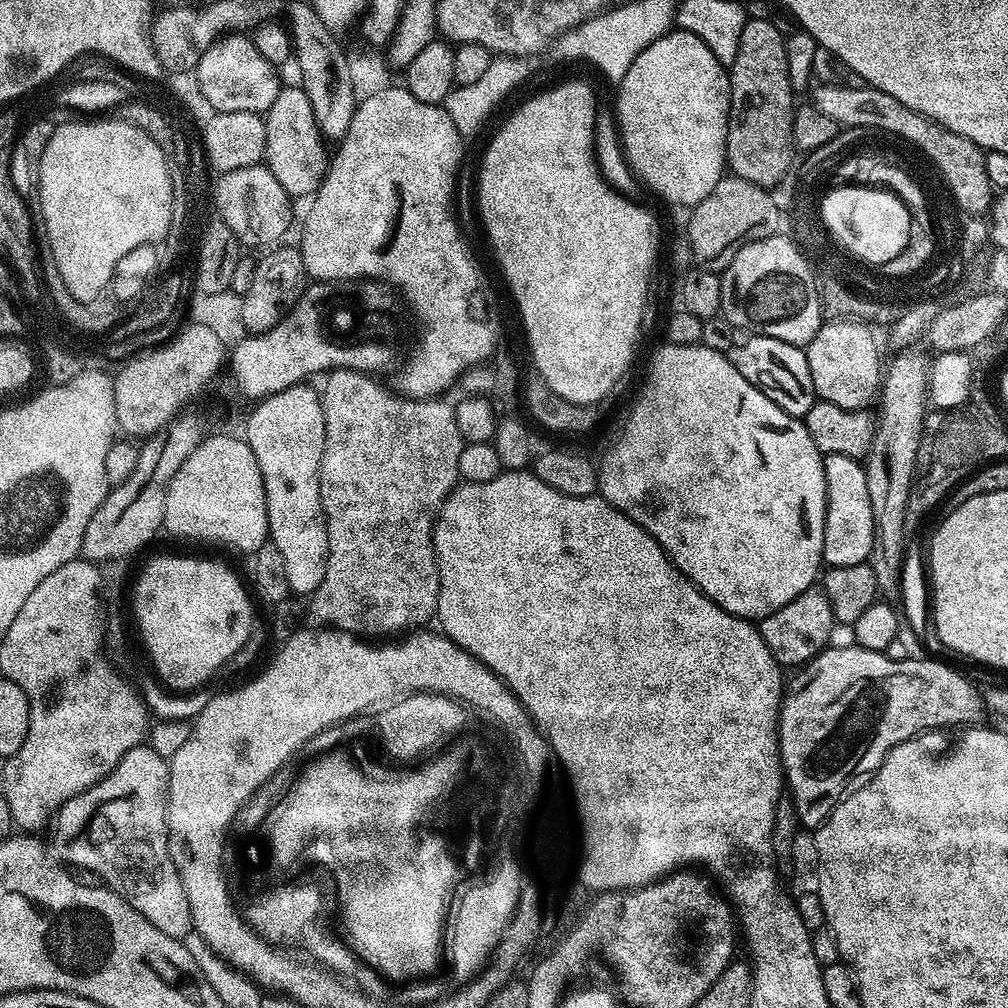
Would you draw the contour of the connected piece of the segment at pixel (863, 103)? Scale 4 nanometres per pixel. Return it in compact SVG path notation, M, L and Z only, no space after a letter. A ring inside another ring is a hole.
M859 86L860 88L846 87L839 89L841 91L840 100L836 100L830 105L831 114L836 119L837 124L841 126L849 124L852 128L864 128L864 130L871 130L874 126L879 126L904 133L915 140L916 144L923 145L924 149L927 149L935 157L936 163L944 170L944 175L948 176L948 180L951 180L952 188L955 189L956 196L959 196L964 208L979 211L983 214L991 209L994 189L990 177L986 175L985 149L980 148L966 138L956 140L958 134L952 133L948 136L950 130L944 128L941 124L935 124L933 120L928 124L924 124L925 117L922 120L916 120L914 110L902 106L902 102L898 102L898 98L890 98L890 94L886 94L882 90L867 86Z

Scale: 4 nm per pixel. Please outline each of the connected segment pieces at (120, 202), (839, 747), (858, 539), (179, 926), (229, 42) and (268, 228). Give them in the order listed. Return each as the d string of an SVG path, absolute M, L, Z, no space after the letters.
M96 118L93 124L64 124L55 129L53 131L52 137L50 138L50 142L46 146L46 150L42 154L42 158L40 159L40 163L38 165L38 195L42 198L41 208L41 217L42 222L44 222L44 232L46 235L46 243L50 246L50 250L54 254L54 262L58 266L58 274L62 274L62 282L66 282L66 290L70 290L70 294L76 300L83 300L85 302L92 302L92 299L95 298L96 295L99 294L100 291L107 289L109 285L112 283L112 276L115 274L115 267L118 266L118 262L121 261L126 254L130 252L130 250L134 250L135 247L142 247L144 245L159 245L161 241L165 239L165 236L168 232L168 227L171 224L171 202L174 199L174 177L172 172L168 169L168 157L166 155L165 149L159 148L157 144L152 141L142 130L138 130L134 126L130 126L129 124L125 124L123 119L116 118L116 120L98 120L102 118Z
M829 646L817 654L817 656L813 656L806 668L806 671L808 671L808 681L805 682L804 689L801 692L789 691L780 706L780 762L784 769L786 788L795 806L797 806L801 825L805 829L808 827L809 830L819 828L824 823L824 819L834 810L834 806L844 799L850 785L875 772L886 758L886 754L894 746L906 742L912 736L919 736L922 732L951 729L951 724L976 726L983 721L980 719L986 716L986 707L981 689L976 689L958 669L951 668L950 665L943 664L940 660L915 660L915 658L891 660L890 657L885 656L882 652L871 652L859 646L851 647L835 648L835 646Z
M827 454L824 456L824 473L826 474L826 498L828 505L826 506L826 518L824 519L824 559L825 565L837 568L838 566L858 566L865 563L869 559L868 555L873 555L874 549L877 547L876 523L874 522L874 510L870 506L870 489L866 487L866 474L864 473L864 464L857 457L847 456L846 454Z
M150 746L130 750L106 778L67 800L54 817L54 828L55 824L54 852L61 861L90 870L96 875L97 881L127 900L134 910L138 910L138 914L142 914L142 918L146 918L146 922L158 926L162 934L170 934L170 938L175 940L184 940L193 931L190 902L186 902L182 878L178 878L178 870L168 849L168 761L154 754Z
M244 34L221 35L205 52L194 70L200 96L212 112L267 113L268 107L278 98L282 81L276 77L277 65L262 58L255 42Z
M263 163L246 166L242 170L219 173L214 180L214 208L215 204L220 211L217 212L219 219L223 220L226 226L230 226L236 239L244 246L275 245L283 241L280 239L287 234L288 227L292 224L293 197L289 196L286 190L282 190L278 178L274 178L274 174L270 174L270 170Z

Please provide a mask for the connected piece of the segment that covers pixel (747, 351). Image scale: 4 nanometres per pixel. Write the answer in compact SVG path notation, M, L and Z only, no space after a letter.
M752 334L744 339L737 342L726 354L734 370L738 370L738 374L742 374L742 378L746 378L750 386L762 390L762 394L766 394L770 402L786 410L786 414L804 417L818 399L814 390L814 378L810 378L807 351L801 345L782 342L773 336Z

